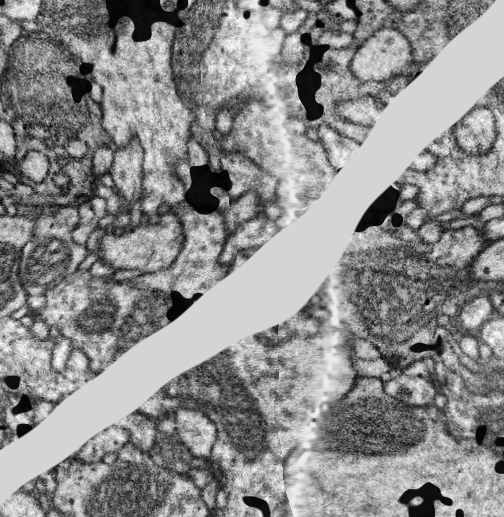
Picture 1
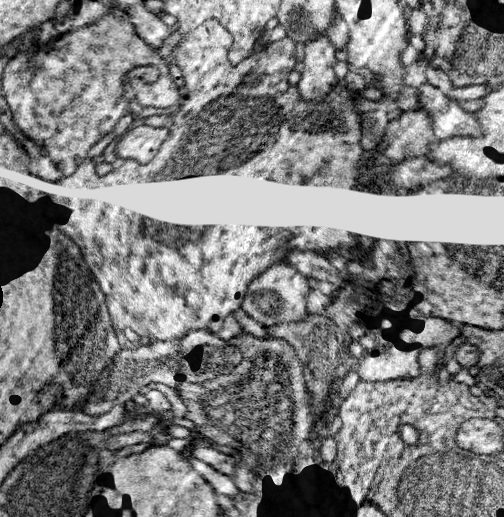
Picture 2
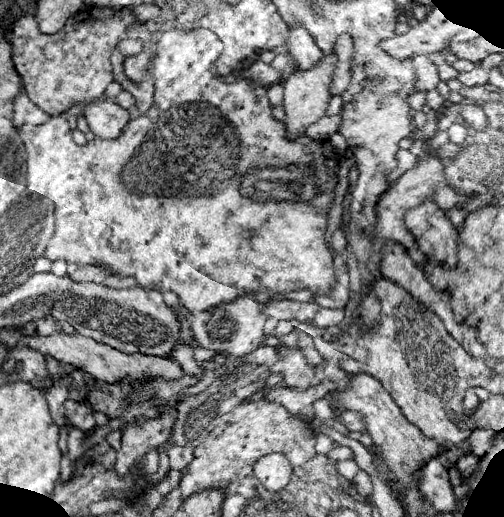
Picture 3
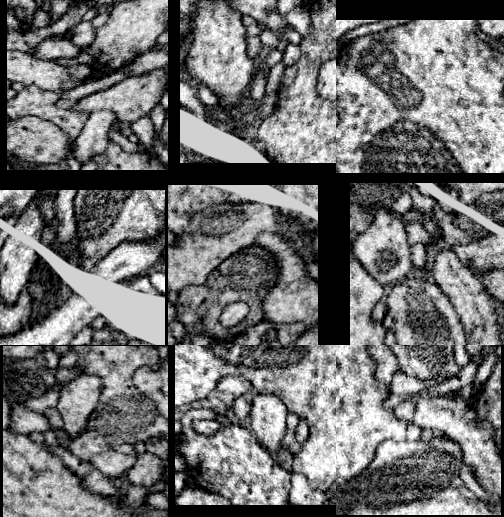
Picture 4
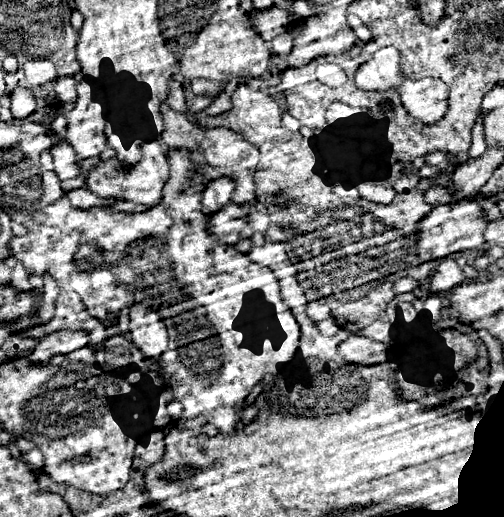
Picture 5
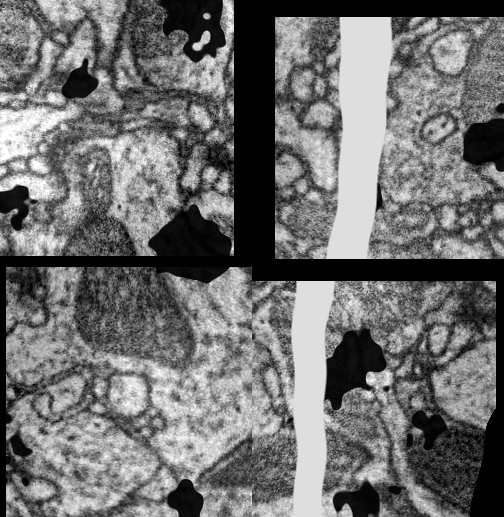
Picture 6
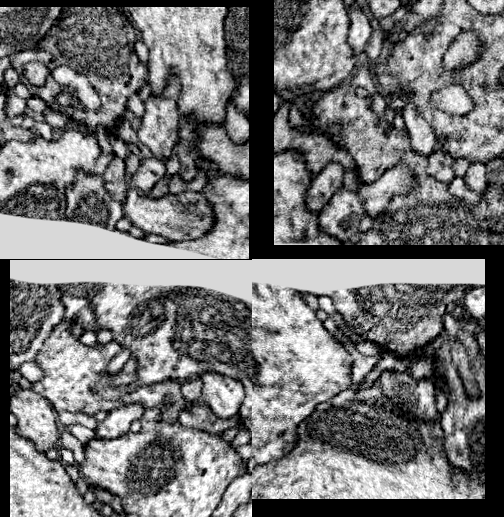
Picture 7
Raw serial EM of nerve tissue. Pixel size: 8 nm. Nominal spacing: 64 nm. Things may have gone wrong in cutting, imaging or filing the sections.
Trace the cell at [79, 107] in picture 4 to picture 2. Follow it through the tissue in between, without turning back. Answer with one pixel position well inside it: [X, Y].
[315, 81]

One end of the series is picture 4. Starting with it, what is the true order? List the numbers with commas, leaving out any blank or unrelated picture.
4, 3, 6, 2, 7, 1, 5

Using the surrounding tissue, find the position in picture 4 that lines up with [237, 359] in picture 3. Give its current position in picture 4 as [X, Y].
[406, 228]

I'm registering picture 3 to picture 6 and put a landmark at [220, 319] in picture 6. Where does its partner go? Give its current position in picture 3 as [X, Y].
[129, 227]

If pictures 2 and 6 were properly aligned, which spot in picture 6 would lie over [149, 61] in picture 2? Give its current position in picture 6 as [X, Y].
[33, 404]

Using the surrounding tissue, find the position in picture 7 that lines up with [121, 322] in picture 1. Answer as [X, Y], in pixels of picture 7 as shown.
[176, 318]

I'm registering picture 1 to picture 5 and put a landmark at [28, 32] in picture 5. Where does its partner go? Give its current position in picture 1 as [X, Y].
[54, 109]

